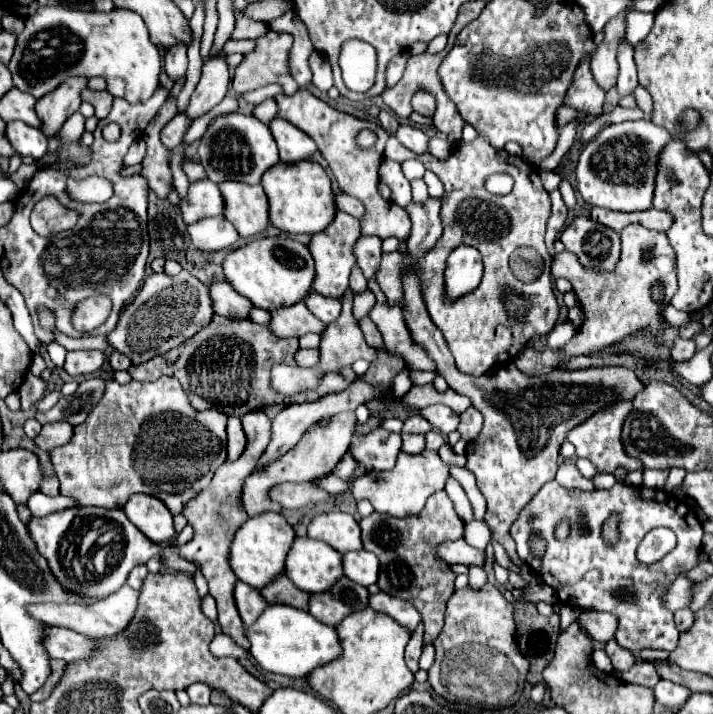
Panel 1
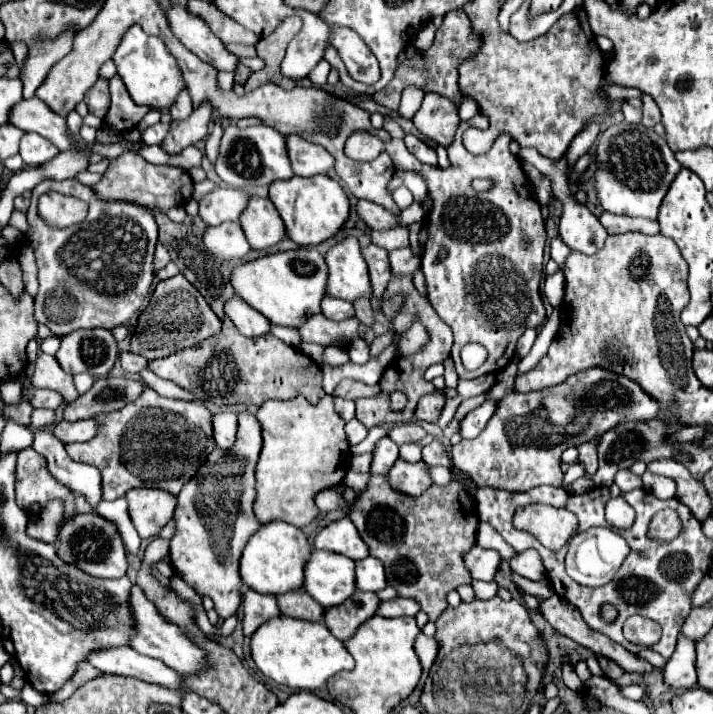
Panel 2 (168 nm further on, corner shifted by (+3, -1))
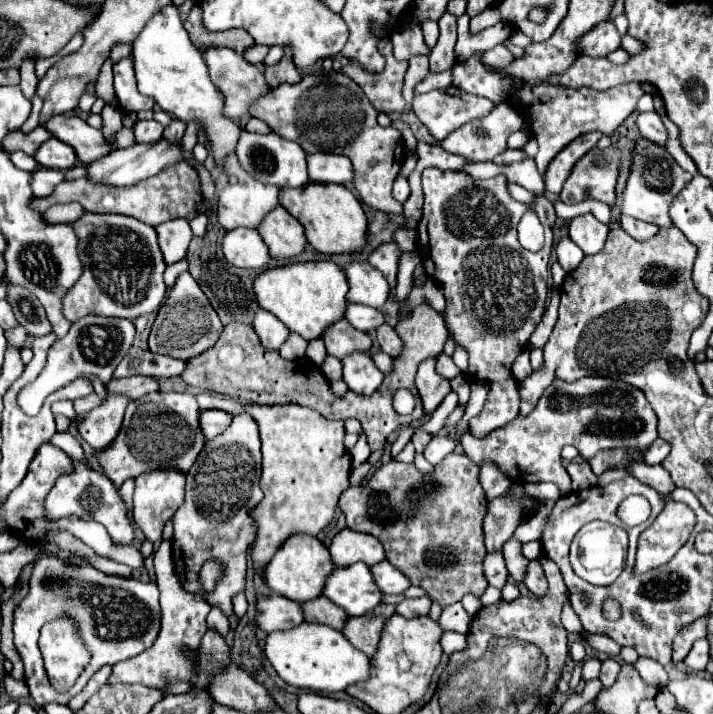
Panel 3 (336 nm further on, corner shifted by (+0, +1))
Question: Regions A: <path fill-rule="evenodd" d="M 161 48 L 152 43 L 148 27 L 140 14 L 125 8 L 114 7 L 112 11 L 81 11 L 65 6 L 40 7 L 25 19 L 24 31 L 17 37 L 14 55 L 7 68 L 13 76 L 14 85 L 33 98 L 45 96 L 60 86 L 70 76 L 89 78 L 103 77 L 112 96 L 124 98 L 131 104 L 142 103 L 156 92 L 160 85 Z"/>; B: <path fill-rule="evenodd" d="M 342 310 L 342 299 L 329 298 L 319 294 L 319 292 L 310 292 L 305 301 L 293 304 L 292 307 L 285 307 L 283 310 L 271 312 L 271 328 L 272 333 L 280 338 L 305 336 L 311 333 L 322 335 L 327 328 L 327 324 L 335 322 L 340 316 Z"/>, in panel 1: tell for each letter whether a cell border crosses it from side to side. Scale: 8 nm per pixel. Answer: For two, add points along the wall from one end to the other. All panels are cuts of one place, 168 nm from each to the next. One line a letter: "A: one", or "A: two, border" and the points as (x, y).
A: one
B: two, border (305, 301), (305, 305), (326, 324)

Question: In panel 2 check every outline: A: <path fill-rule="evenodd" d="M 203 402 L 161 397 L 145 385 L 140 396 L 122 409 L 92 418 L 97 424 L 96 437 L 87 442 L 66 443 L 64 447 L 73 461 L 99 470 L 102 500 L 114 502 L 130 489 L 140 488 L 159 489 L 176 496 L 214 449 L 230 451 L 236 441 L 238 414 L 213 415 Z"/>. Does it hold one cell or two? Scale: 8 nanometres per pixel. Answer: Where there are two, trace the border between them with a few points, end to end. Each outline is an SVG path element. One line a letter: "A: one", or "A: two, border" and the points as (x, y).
A: two, border (213, 415), (211, 432), (216, 447)

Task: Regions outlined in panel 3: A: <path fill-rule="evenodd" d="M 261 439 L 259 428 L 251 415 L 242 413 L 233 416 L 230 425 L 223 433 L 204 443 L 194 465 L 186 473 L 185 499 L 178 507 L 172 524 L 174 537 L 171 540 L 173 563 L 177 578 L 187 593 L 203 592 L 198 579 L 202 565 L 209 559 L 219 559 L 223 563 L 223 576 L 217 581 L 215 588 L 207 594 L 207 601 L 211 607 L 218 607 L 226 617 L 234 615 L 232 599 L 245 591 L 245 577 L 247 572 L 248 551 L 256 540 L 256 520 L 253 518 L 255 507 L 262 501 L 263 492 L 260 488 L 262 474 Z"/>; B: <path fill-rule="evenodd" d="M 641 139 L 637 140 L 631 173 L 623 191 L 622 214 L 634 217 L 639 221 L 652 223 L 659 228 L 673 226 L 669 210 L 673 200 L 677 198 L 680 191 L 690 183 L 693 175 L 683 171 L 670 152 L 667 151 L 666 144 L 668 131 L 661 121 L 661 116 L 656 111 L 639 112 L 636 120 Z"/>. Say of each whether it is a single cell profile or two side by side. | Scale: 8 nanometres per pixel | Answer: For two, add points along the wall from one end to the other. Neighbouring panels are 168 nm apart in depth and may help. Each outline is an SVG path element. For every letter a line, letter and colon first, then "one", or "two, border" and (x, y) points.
A: one
B: two, border (641, 137), (643, 136), (664, 147)

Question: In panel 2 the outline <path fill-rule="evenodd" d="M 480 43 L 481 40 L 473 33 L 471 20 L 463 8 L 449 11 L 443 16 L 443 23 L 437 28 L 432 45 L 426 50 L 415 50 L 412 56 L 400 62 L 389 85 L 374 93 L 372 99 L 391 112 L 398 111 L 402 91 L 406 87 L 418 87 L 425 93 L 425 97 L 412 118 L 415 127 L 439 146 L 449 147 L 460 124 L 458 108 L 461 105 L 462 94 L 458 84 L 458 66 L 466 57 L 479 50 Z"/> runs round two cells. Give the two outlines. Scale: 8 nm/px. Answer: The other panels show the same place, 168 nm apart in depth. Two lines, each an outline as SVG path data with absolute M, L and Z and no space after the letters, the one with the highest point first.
M463 8L449 11L443 16L443 23L437 28L432 45L426 50L415 50L412 56L400 62L389 85L374 93L372 99L391 112L398 111L402 91L406 87L413 86L418 87L425 94L435 93L448 97L459 108L462 94L458 84L458 66L466 57L472 56L479 50L480 43L481 40L473 33L471 20Z
M426 93L412 120L415 127L439 146L449 147L460 124L458 108L448 97Z

